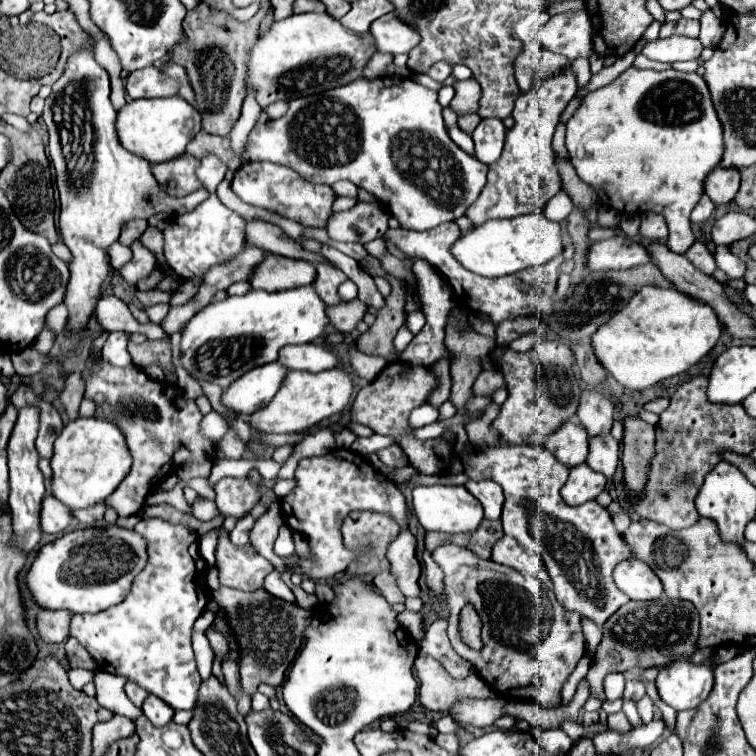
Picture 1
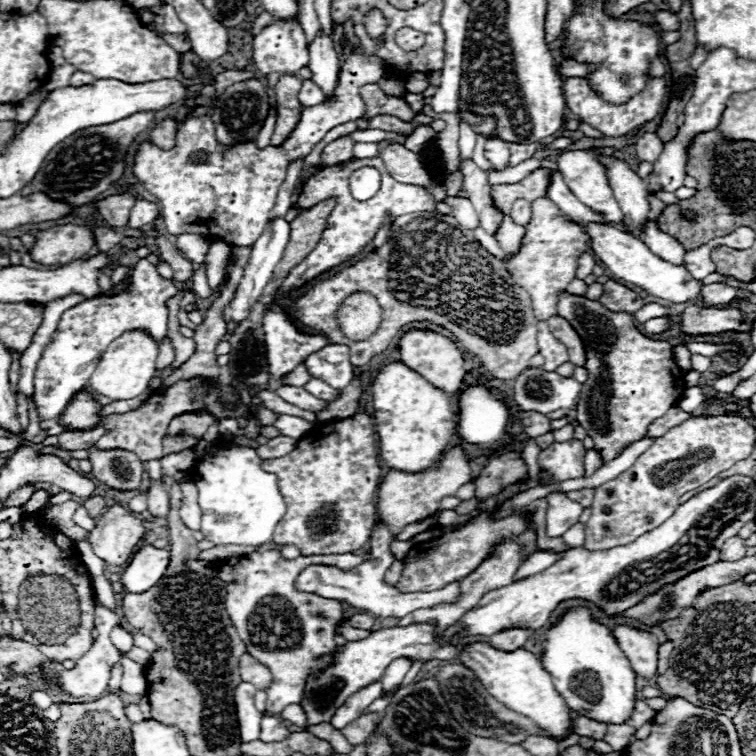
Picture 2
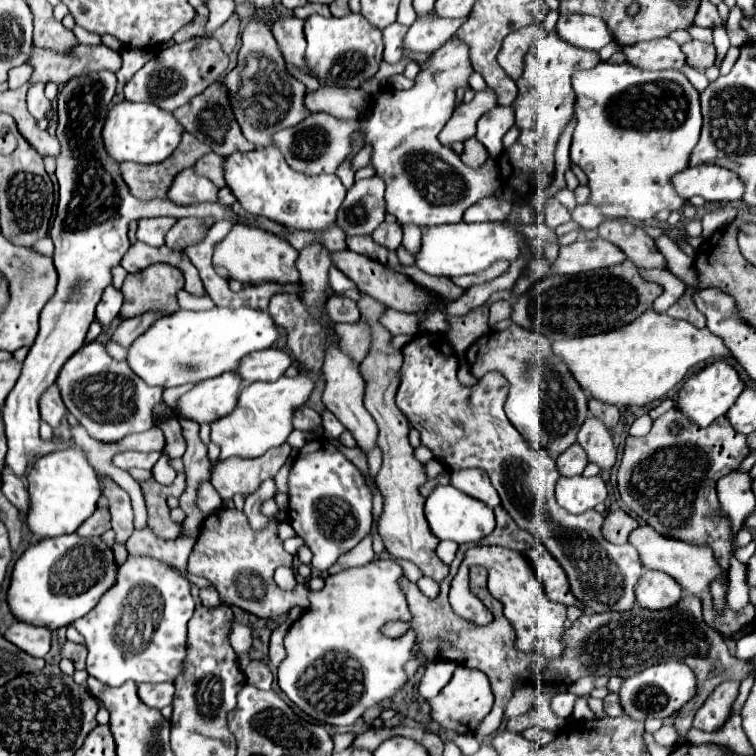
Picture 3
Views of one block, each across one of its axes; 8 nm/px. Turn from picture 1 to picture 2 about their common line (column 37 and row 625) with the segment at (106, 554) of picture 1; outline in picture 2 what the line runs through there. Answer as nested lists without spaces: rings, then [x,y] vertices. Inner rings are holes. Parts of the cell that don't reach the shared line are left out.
[[[572,608],[546,632],[542,666],[552,676],[556,692],[580,716],[604,724],[626,722],[636,704],[636,674],[616,644],[612,632],[592,620],[586,608]]]

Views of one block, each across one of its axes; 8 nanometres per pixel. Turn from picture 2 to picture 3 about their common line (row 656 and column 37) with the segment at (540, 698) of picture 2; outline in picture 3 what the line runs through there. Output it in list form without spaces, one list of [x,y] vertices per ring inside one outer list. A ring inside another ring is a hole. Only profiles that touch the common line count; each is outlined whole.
[[[80,446],[38,458],[26,480],[30,496],[26,526],[38,538],[56,538],[62,534],[72,534],[96,510],[96,502],[100,498],[100,482],[96,470],[90,466]]]

